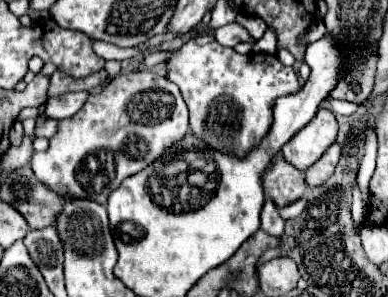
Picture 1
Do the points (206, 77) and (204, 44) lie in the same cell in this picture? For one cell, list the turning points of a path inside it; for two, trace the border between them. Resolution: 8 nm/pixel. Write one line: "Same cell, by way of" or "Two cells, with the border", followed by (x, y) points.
Same cell, by way of (198, 61)

